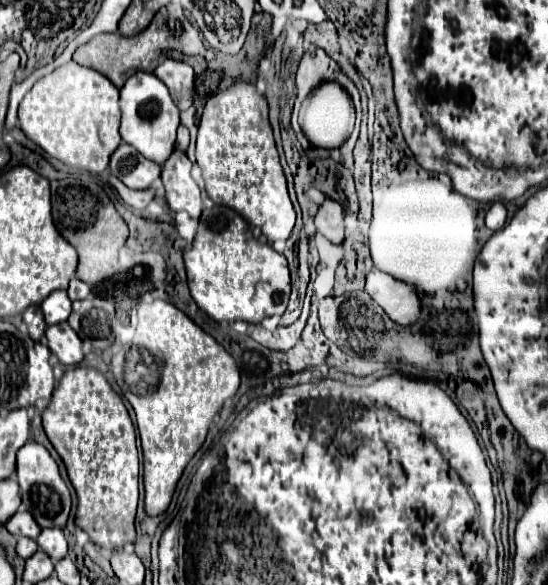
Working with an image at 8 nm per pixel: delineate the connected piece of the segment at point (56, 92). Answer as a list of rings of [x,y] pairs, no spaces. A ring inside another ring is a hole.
[[[69,62],[41,78],[29,90],[19,106],[19,126],[49,156],[99,174],[109,166],[109,156],[121,144],[121,108],[117,98],[117,88],[101,72]]]

